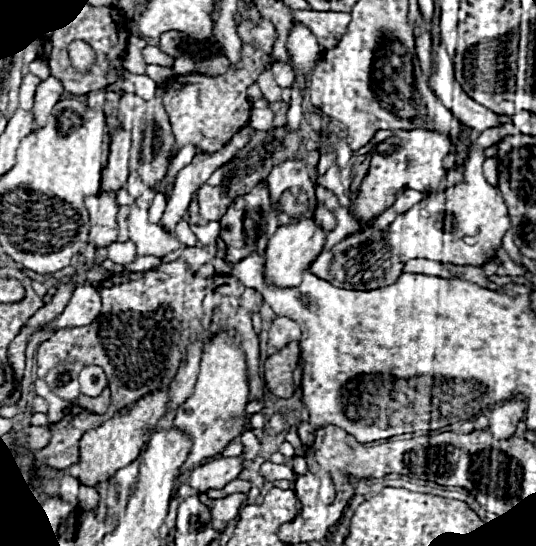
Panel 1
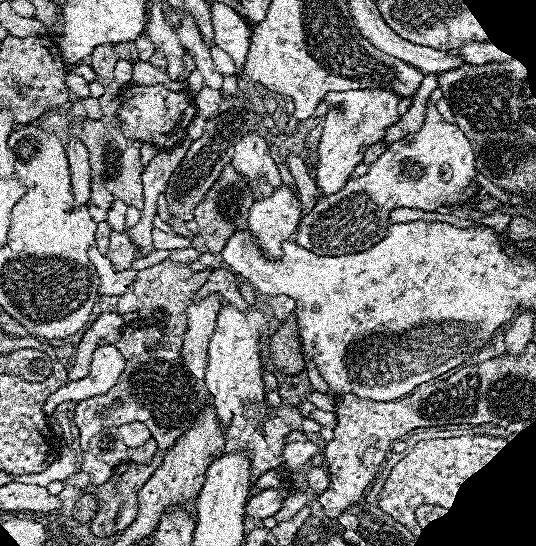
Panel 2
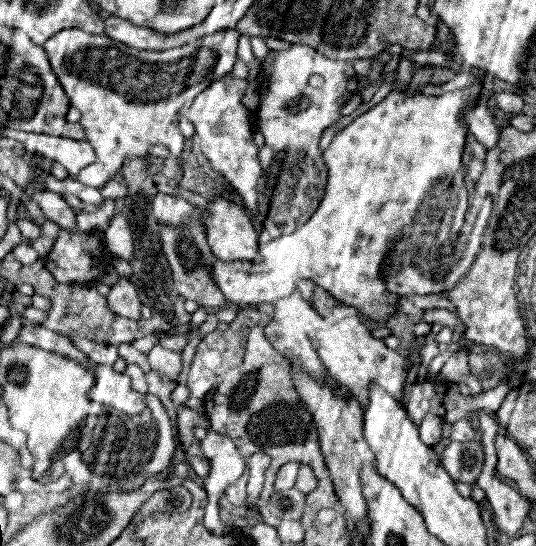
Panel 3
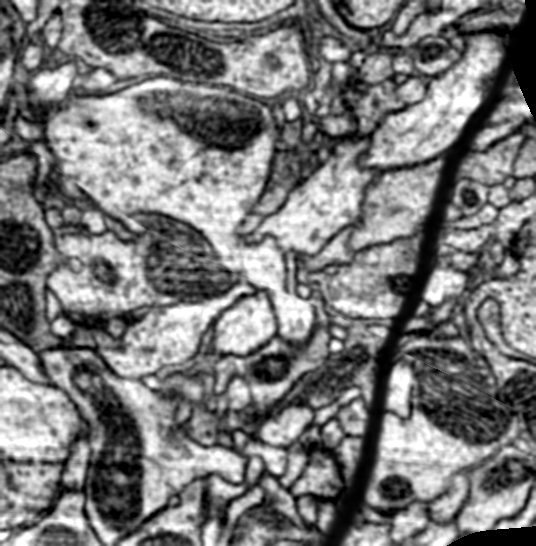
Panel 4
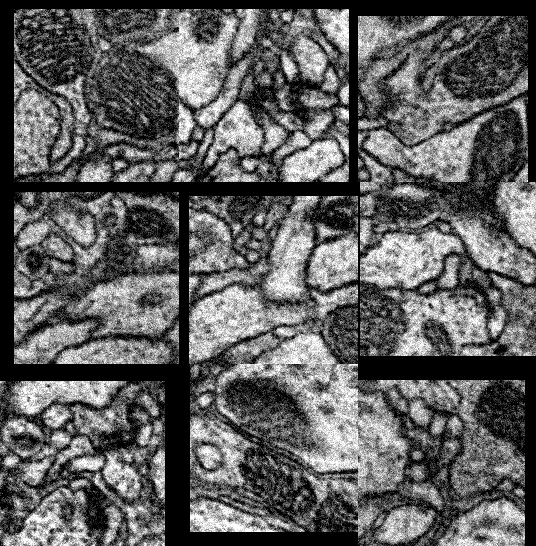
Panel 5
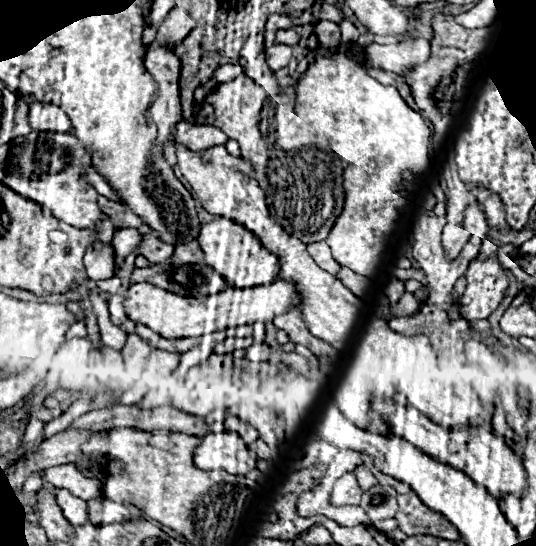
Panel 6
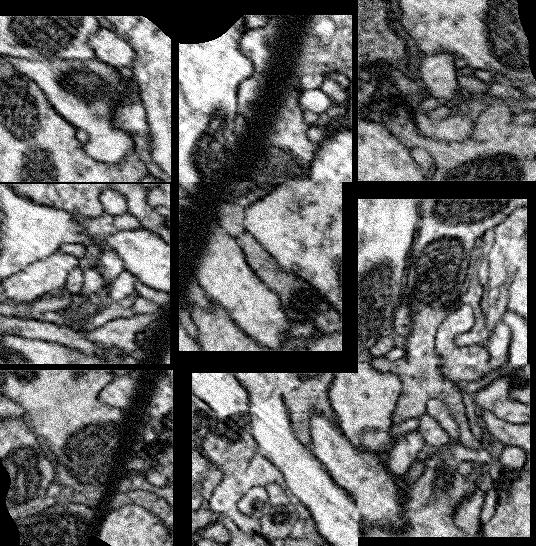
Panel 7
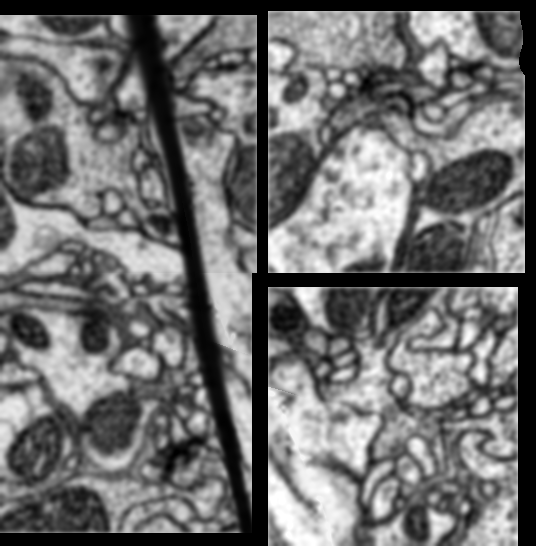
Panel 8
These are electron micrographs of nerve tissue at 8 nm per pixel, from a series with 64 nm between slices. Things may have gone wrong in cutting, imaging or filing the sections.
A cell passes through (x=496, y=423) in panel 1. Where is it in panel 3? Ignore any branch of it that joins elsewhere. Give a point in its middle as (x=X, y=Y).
(x=480, y=120)

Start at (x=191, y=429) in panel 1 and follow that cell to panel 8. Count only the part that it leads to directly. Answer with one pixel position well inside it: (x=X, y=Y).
(x=197, y=149)

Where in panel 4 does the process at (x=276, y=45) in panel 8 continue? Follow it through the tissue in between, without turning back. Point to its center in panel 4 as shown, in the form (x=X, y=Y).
(x=53, y=310)

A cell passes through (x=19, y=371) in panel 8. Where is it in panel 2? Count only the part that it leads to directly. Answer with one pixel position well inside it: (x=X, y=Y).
(x=8, y=194)

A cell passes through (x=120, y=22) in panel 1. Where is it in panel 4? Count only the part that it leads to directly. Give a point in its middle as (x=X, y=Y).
(x=364, y=545)

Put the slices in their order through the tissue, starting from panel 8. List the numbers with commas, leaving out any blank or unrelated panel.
8, 7, 6, 5, 4, 3, 2, 1

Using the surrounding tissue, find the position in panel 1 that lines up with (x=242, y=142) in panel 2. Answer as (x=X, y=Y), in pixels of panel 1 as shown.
(x=283, y=158)

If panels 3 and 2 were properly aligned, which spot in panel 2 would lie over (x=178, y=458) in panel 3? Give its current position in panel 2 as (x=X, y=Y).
(x=69, y=340)

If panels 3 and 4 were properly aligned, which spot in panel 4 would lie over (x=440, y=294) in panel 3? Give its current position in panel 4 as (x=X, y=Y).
(x=264, y=110)

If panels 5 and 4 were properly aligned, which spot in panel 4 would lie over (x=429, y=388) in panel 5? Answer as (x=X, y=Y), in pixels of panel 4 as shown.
(x=91, y=245)

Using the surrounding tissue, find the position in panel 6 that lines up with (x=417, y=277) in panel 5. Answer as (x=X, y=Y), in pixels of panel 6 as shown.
(x=229, y=164)

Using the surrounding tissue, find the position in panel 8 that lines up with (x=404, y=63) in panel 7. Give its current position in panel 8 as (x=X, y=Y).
(x=408, y=64)

